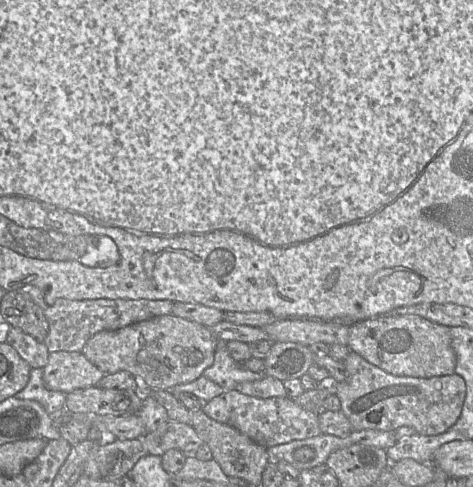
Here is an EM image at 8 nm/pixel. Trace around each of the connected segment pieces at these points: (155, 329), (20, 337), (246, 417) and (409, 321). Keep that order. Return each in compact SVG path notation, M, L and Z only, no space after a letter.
M163 315L118 330L103 330L84 345L82 354L105 375L126 371L147 389L169 390L195 381L214 362L217 339L207 327L174 315Z
M11 327L6 343L10 344L30 368L44 368L50 355L46 345L21 329Z
M230 390L210 400L203 408L203 412L209 418L239 430L267 449L321 434L319 413L303 409L289 396L262 399Z
M382 315L349 326L348 348L369 363L395 376L430 378L455 373L456 354L451 346L450 328L417 315Z

